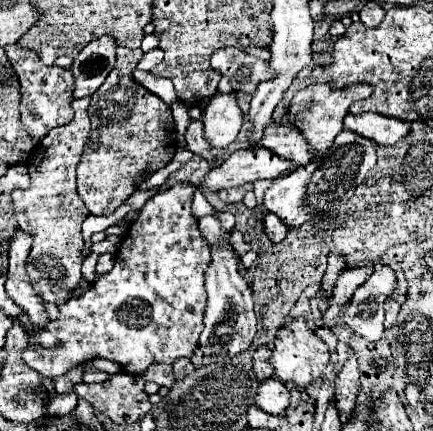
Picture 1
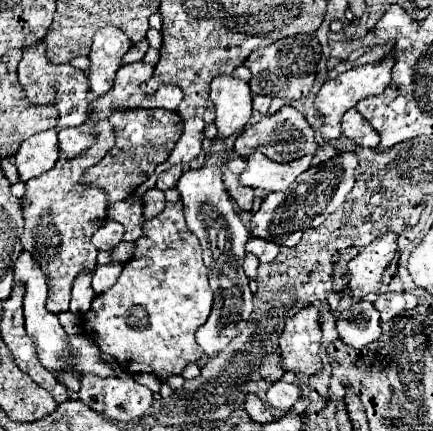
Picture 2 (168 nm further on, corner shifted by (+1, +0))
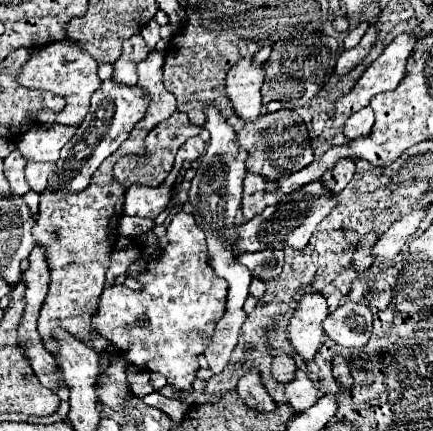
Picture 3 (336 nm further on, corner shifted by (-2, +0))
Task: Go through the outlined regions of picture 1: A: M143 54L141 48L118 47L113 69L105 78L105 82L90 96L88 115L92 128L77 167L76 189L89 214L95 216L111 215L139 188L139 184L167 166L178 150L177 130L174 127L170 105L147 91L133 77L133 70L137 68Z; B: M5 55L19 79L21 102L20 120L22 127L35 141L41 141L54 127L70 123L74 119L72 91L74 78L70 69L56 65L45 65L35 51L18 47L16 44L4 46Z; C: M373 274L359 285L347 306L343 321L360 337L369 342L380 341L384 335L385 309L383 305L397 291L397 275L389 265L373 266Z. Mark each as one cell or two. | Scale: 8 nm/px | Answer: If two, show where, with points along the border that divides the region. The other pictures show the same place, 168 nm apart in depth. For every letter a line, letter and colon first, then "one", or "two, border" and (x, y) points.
A: one
B: one
C: one

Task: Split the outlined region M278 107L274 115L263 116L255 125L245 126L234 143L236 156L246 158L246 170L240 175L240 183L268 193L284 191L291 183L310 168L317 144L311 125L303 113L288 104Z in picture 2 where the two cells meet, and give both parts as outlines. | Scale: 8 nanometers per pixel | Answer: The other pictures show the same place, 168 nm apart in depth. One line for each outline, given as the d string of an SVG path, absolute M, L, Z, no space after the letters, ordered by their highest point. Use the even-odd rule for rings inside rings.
M282 104L285 107L278 107L274 115L267 114L263 116L255 125L245 126L242 132L239 132L238 139L234 143L234 153L236 156L248 158L256 150L271 159L275 163L291 163L299 157L313 154L316 151L317 144L314 140L314 133L311 125L306 121L303 113L294 109L288 104Z
M256 150L246 158L246 170L240 175L240 183L268 193L284 191L291 183L310 168L312 154L299 157L291 163L275 163Z

